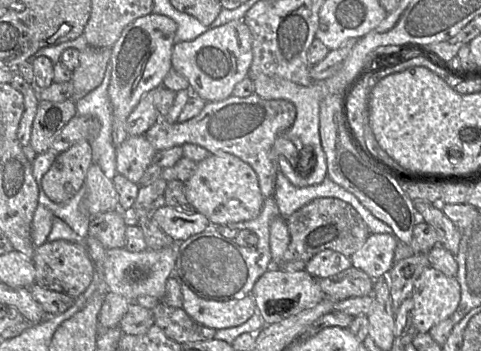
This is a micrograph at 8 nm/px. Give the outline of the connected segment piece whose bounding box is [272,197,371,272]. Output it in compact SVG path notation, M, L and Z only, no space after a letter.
M316 198L285 220L290 234L290 243L279 265L272 267L286 272L304 270L315 254L327 249L350 257L363 246L371 234L359 213L338 198Z

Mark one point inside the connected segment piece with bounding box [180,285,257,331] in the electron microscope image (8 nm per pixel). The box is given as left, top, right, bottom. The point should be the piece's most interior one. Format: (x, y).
(218, 315)

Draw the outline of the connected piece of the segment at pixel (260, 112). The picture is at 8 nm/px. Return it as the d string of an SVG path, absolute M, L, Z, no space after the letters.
M255 93L247 97L231 95L222 101L207 102L197 116L185 122L159 120L144 135L157 152L192 143L202 146L211 154L229 153L240 158L256 172L261 193L266 198L274 192L274 142L280 133L293 124L295 117L296 108L290 101L266 100Z

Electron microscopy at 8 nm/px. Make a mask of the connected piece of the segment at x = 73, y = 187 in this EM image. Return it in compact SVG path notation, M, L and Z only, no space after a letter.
M82 140L57 155L43 176L41 189L54 203L71 200L85 183L86 174L93 163L90 142Z

